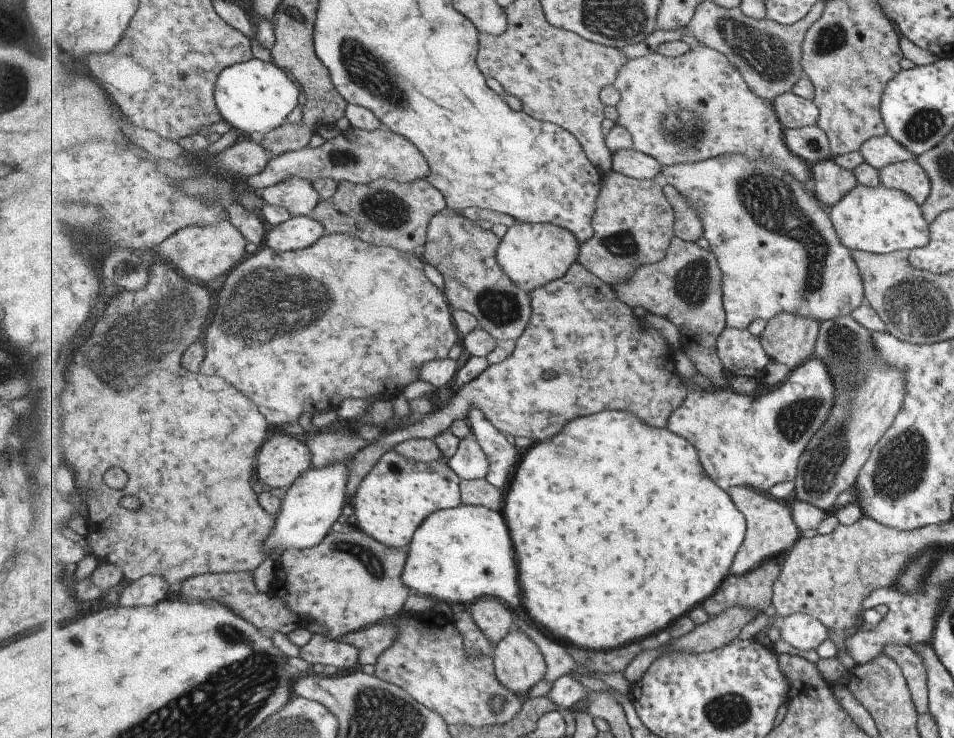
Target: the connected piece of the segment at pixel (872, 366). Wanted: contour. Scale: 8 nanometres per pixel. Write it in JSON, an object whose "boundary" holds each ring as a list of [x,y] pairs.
{"boundary":[[[849,315],[821,321],[820,334],[812,356],[828,364],[836,397],[820,429],[813,434],[800,460],[794,491],[799,501],[809,503],[825,513],[831,512],[835,496],[853,486],[855,476],[868,460],[873,445],[881,438],[900,409],[904,395],[904,371],[889,367],[878,357],[872,336]]]}

